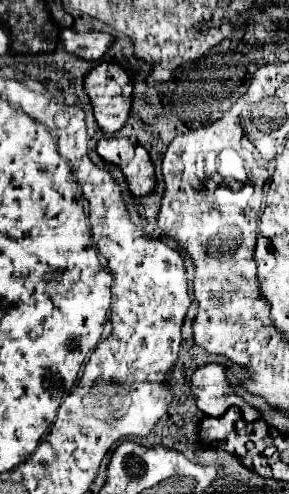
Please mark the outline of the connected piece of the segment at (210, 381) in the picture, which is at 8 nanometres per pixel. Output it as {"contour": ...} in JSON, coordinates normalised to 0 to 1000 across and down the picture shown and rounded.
{"contour":[[[709,737],[689,741],[668,753],[661,765],[661,798],[675,806],[682,826],[709,842],[772,842],[772,834],[792,822],[834,826],[841,850],[875,854],[896,846],[896,834],[882,834],[869,822],[855,822],[799,785],[799,777],[779,765],[779,745],[765,737]]]}

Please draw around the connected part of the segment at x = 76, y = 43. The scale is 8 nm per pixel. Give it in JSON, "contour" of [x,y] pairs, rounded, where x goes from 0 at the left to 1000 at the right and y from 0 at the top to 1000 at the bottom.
{"contour":[[[218,57],[204,81],[211,81],[211,93],[218,93],[225,105],[260,109],[280,121],[329,126],[363,109],[363,101],[377,97],[391,77],[377,69],[363,69],[363,65],[273,69],[253,57]]]}

